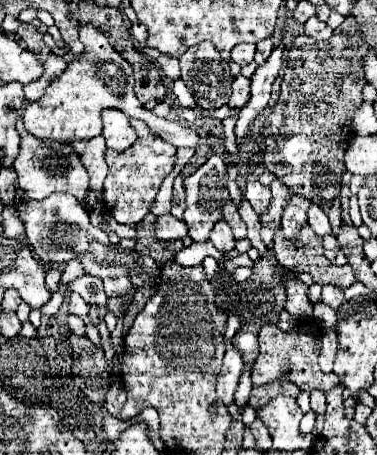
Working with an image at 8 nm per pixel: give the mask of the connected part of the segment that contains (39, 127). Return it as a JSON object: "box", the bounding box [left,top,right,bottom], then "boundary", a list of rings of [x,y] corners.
{"box":[22,24,200,148],"boundary":[[[90,24],[78,26],[80,42],[84,44],[82,54],[74,54],[74,58],[68,62],[68,68],[64,74],[54,78],[50,86],[44,90],[42,98],[30,102],[22,110],[24,126],[30,134],[38,138],[50,138],[60,142],[74,142],[82,138],[92,138],[100,134],[100,112],[104,108],[118,108],[126,116],[140,118],[148,124],[154,134],[158,134],[162,140],[170,142],[172,146],[190,146],[196,148],[200,142],[200,136],[194,128],[186,128],[180,122],[170,122],[166,118],[158,118],[154,110],[148,110],[140,104],[140,100],[134,94],[134,76],[132,66],[112,48],[108,38]]]}

